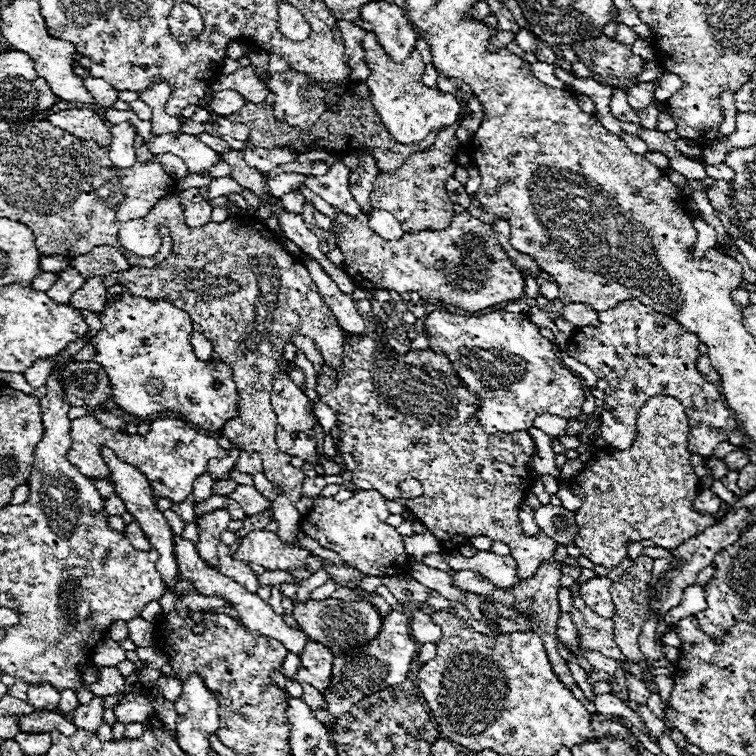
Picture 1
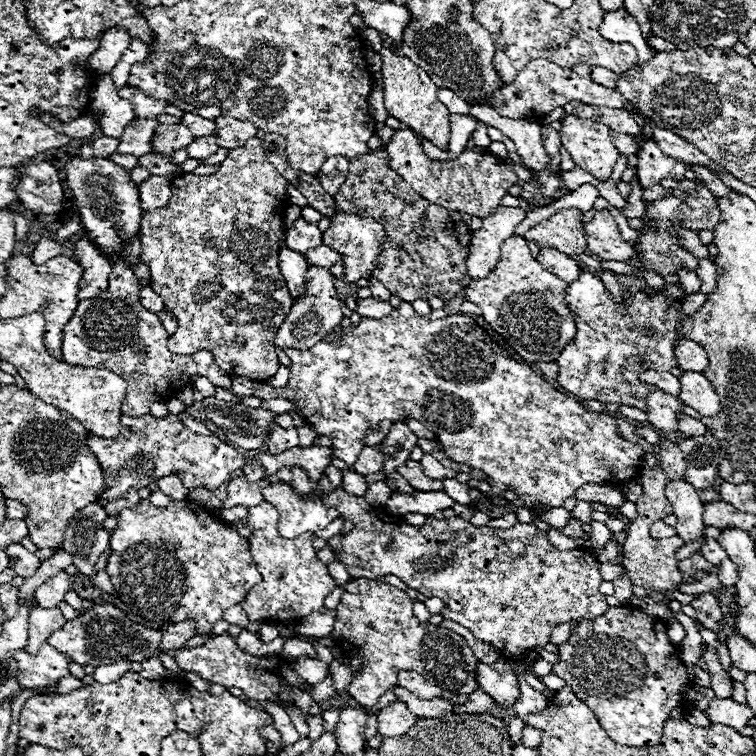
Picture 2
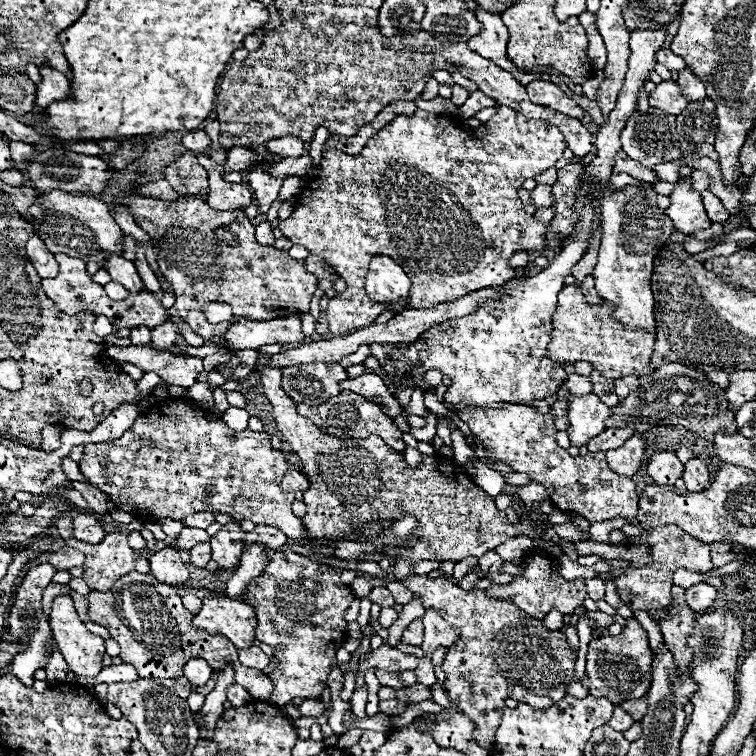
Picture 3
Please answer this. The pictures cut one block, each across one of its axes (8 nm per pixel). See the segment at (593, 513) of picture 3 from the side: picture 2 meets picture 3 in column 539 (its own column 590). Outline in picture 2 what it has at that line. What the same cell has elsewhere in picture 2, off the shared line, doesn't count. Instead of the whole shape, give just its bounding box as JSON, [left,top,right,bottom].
[232,302,642,514]

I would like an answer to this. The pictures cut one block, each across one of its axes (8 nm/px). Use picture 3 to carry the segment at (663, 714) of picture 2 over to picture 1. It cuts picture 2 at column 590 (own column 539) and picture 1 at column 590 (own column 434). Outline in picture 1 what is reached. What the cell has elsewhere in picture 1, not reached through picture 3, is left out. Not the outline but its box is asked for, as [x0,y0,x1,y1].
[580,576,614,618]

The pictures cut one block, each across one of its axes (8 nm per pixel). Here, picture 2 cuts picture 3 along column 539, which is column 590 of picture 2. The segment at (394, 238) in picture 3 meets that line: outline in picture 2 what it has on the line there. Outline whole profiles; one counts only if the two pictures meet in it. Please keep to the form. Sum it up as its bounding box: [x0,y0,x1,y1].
[560,114,636,262]

